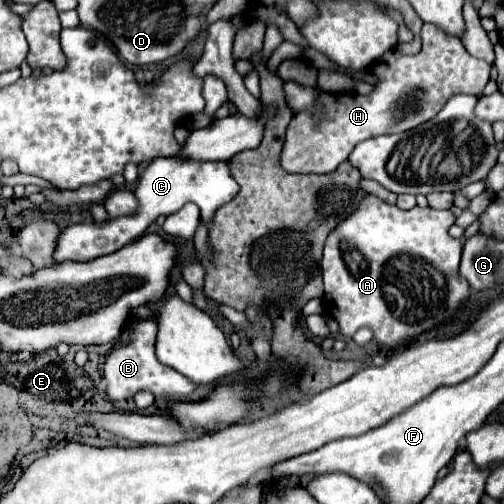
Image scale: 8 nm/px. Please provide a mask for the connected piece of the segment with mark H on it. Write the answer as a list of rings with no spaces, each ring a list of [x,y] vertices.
[[[424,23],[420,53],[402,55],[398,49],[390,49],[370,65],[372,75],[378,77],[370,95],[322,93],[316,99],[316,107],[326,113],[320,123],[310,113],[296,113],[286,131],[280,165],[286,173],[332,173],[360,141],[414,129],[436,117],[456,93],[482,95],[490,81],[490,67],[490,63],[472,57],[462,41]]]

